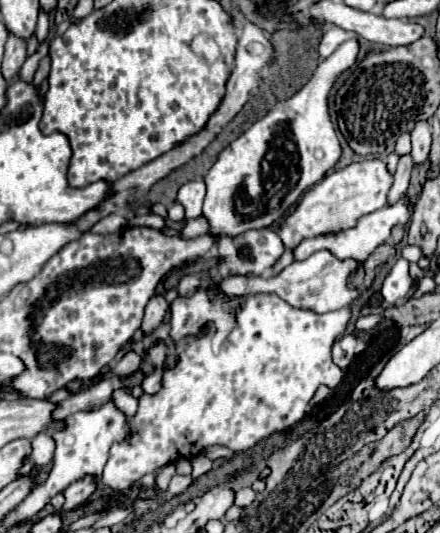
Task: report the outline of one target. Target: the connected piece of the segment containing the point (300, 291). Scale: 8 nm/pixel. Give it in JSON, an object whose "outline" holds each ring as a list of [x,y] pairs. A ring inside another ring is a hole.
{"outline":[[[387,242],[379,244],[379,248],[375,248],[375,252],[367,260],[363,260],[363,262],[357,262],[357,260],[339,260],[335,254],[331,254],[327,250],[319,250],[319,252],[311,254],[307,260],[303,260],[303,262],[289,264],[277,276],[269,276],[269,278],[263,278],[263,276],[257,276],[257,278],[251,278],[251,276],[249,278],[231,276],[231,278],[223,280],[219,284],[219,288],[225,294],[229,294],[229,296],[249,296],[249,294],[259,294],[259,292],[269,292],[269,294],[273,292],[279,298],[283,298],[287,304],[291,304],[293,308],[303,308],[303,310],[311,310],[315,314],[325,314],[325,312],[333,312],[333,310],[351,306],[351,302],[355,298],[359,298],[365,290],[371,288],[371,284],[377,278],[377,270],[381,266],[385,266],[395,254],[397,254],[395,246],[393,244],[387,244]],[[359,270],[365,272],[363,290],[361,292],[357,288],[349,286],[351,274],[355,274]]]}

